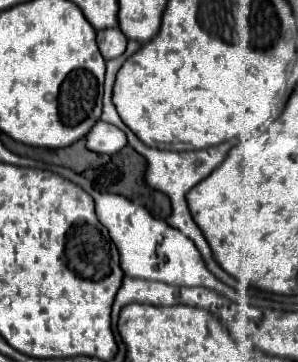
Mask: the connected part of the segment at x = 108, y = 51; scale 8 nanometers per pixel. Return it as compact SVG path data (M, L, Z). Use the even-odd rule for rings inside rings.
M117 27L103 29L103 31L97 31L97 45L105 59L115 59L115 57L123 55L123 51L127 47L127 37Z

